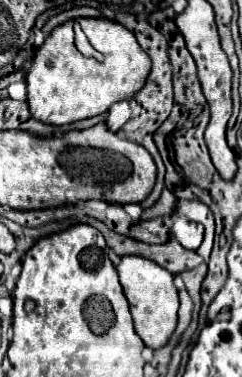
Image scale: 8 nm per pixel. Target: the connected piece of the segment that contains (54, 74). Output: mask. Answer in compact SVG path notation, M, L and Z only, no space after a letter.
M78 19L82 31L86 33L90 45L104 55L104 61L96 61L94 57L84 57L74 45L74 21L66 21L58 25L38 47L30 73L26 77L28 83L28 105L34 119L46 125L68 125L88 117L96 117L106 113L112 103L132 99L146 83L148 73L152 69L150 57L142 51L132 31L128 31L118 21L110 19Z

